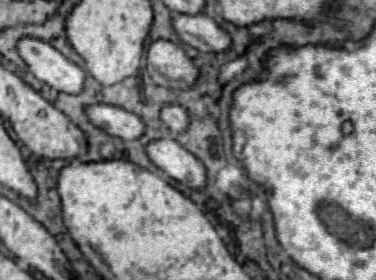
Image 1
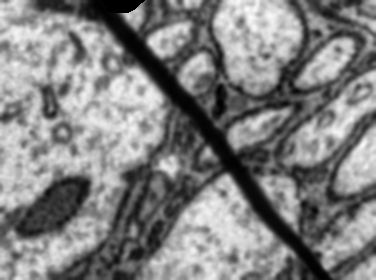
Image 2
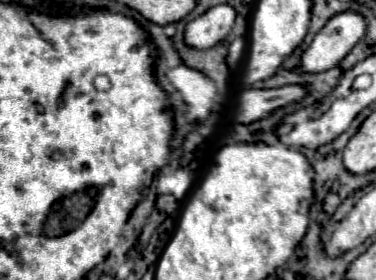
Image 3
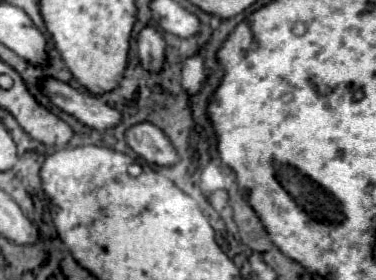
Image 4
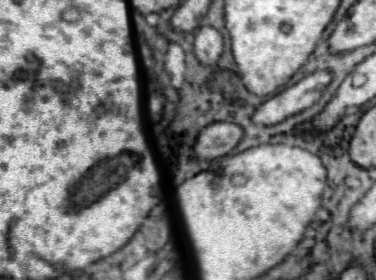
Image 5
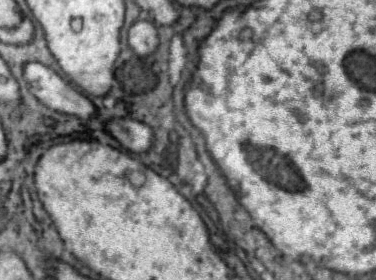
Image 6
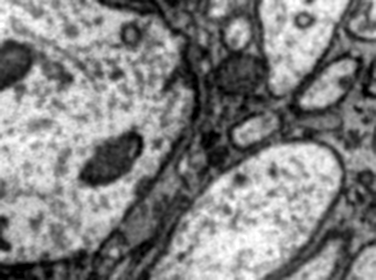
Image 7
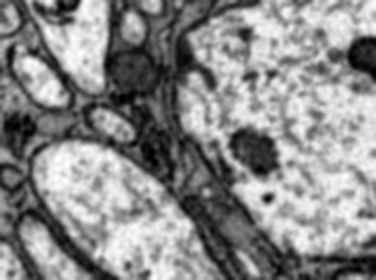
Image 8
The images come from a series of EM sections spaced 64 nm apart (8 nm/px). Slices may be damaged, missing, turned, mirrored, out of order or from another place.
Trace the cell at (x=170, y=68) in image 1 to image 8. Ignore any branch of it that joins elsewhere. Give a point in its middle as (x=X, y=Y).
(x=132, y=29)

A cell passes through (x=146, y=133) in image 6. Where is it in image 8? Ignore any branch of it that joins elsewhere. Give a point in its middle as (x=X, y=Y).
(x=109, y=125)

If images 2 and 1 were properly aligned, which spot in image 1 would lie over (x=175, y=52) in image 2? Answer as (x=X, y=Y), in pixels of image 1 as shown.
(x=182, y=38)

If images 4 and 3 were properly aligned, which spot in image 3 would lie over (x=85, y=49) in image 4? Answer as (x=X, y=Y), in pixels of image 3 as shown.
(x=273, y=45)

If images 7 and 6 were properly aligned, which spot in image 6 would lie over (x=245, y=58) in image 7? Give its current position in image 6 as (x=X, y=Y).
(x=130, y=58)

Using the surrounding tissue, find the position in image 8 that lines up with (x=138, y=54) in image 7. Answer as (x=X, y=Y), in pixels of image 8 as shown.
(x=237, y=54)

